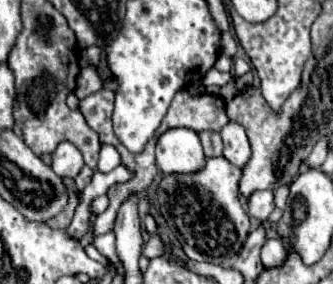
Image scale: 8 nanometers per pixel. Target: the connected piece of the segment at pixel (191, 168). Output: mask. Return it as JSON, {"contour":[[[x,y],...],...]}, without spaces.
{"contour":[[[171,128],[157,140],[157,166],[163,174],[199,172],[205,160],[199,134],[189,128]]]}

